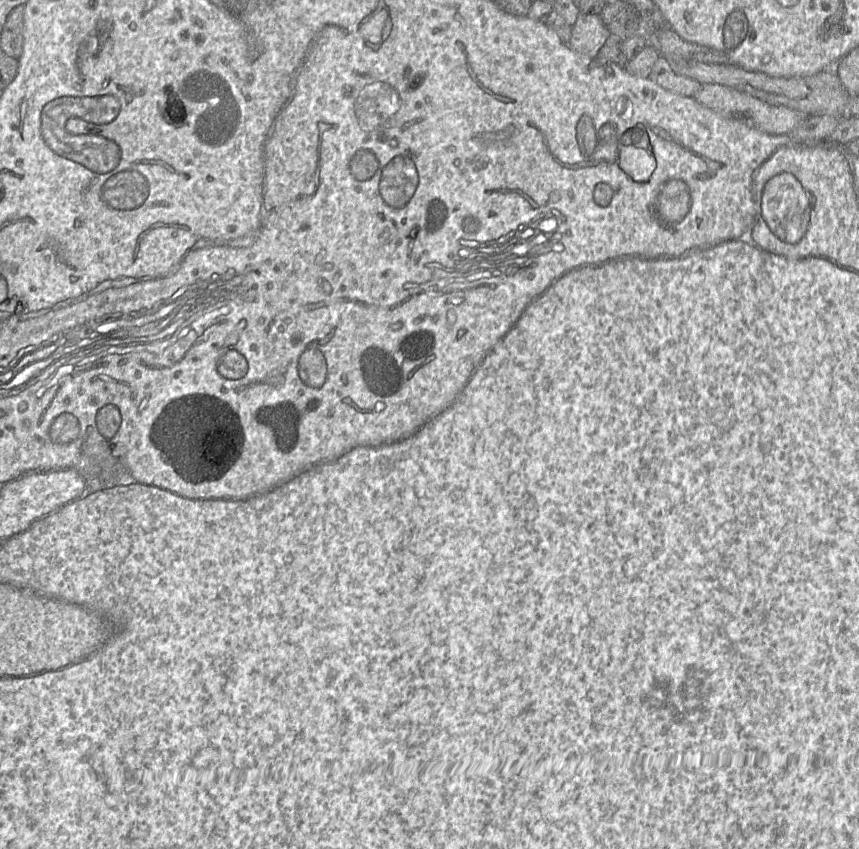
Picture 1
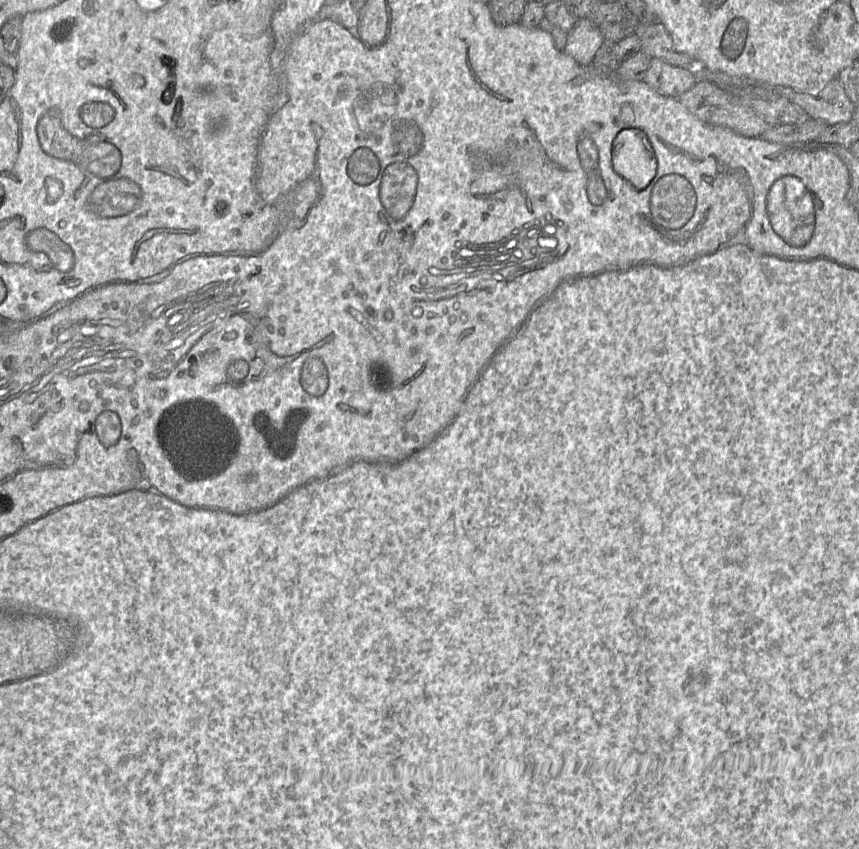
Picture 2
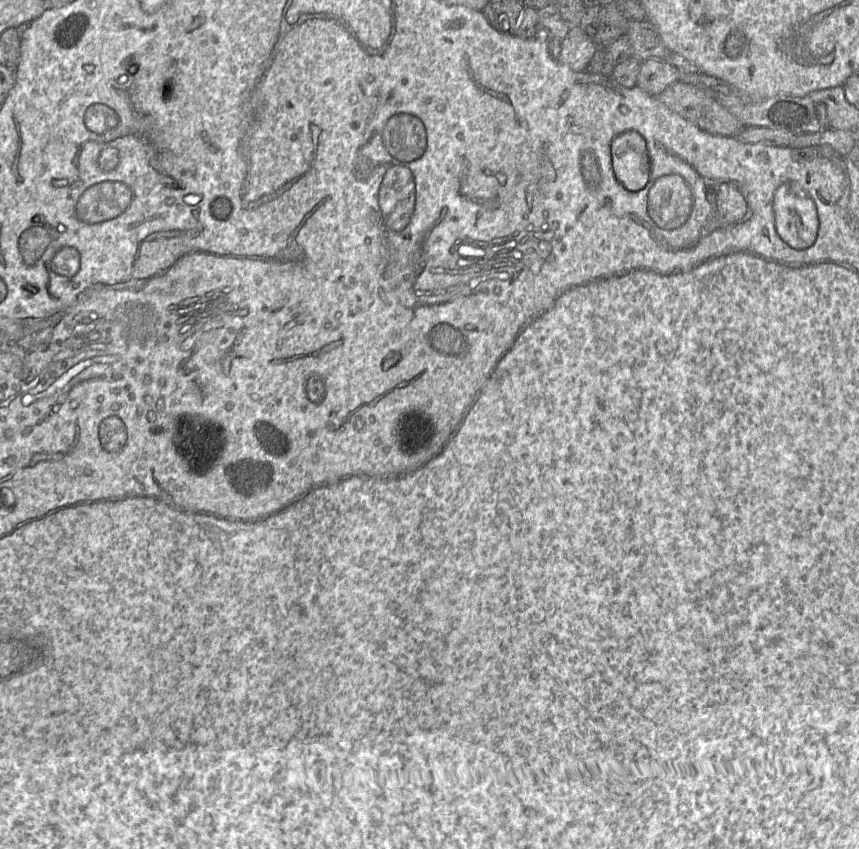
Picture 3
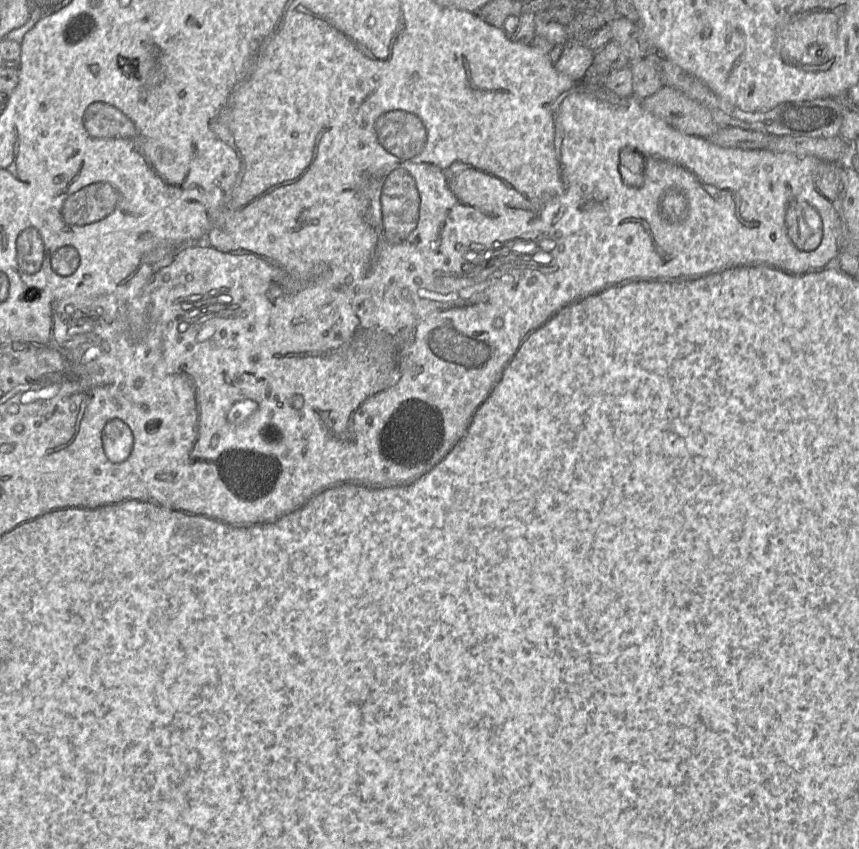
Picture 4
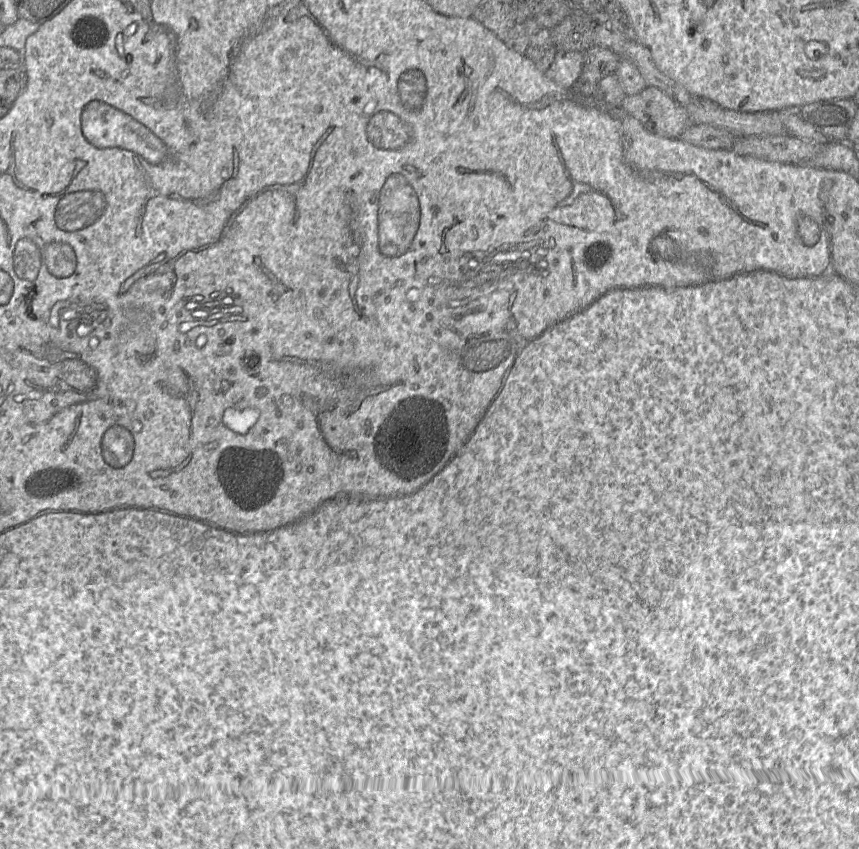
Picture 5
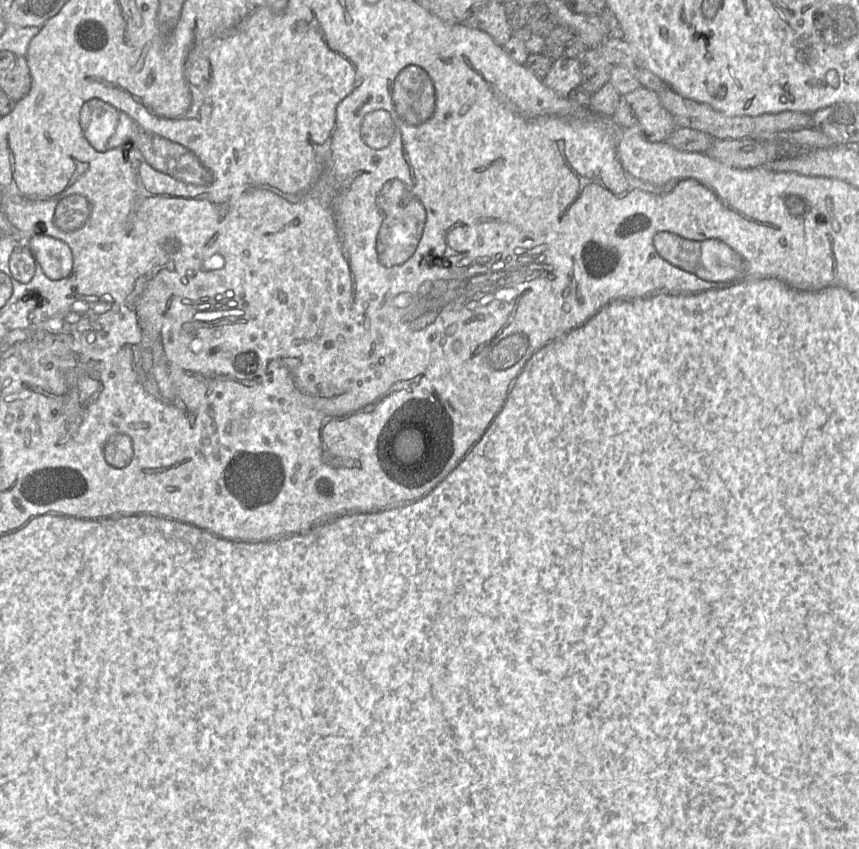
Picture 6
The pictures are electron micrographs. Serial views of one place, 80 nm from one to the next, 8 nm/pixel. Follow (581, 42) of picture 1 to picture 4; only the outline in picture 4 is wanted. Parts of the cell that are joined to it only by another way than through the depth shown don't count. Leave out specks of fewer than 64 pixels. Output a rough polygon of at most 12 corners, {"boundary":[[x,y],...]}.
{"boundary":[[574,40],[564,43],[554,65],[562,75],[582,81],[595,52]]}

